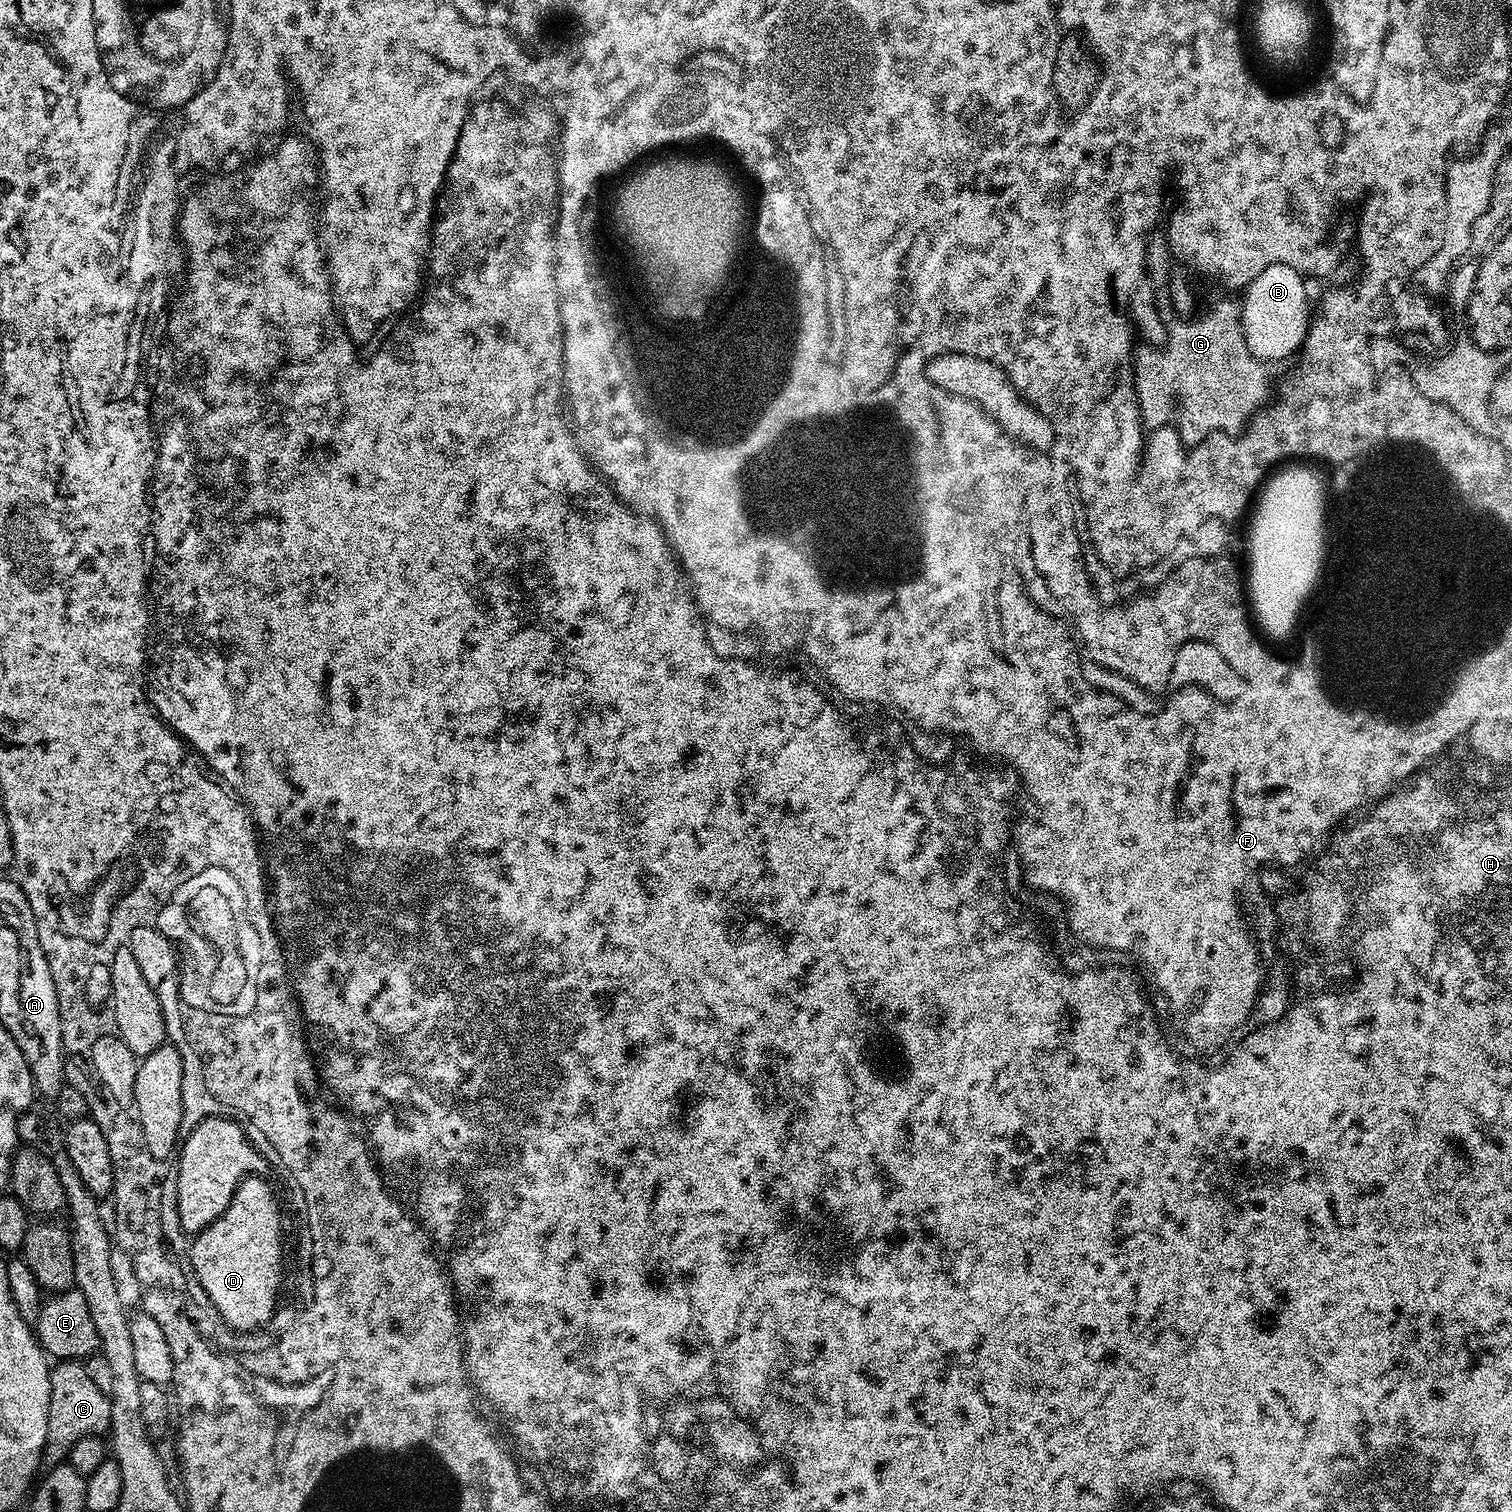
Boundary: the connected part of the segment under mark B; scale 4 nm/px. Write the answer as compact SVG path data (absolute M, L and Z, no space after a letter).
M1275 264L1268 266L1244 290L1241 316L1247 349L1265 364L1282 360L1303 347L1312 320L1304 280L1293 267Z

